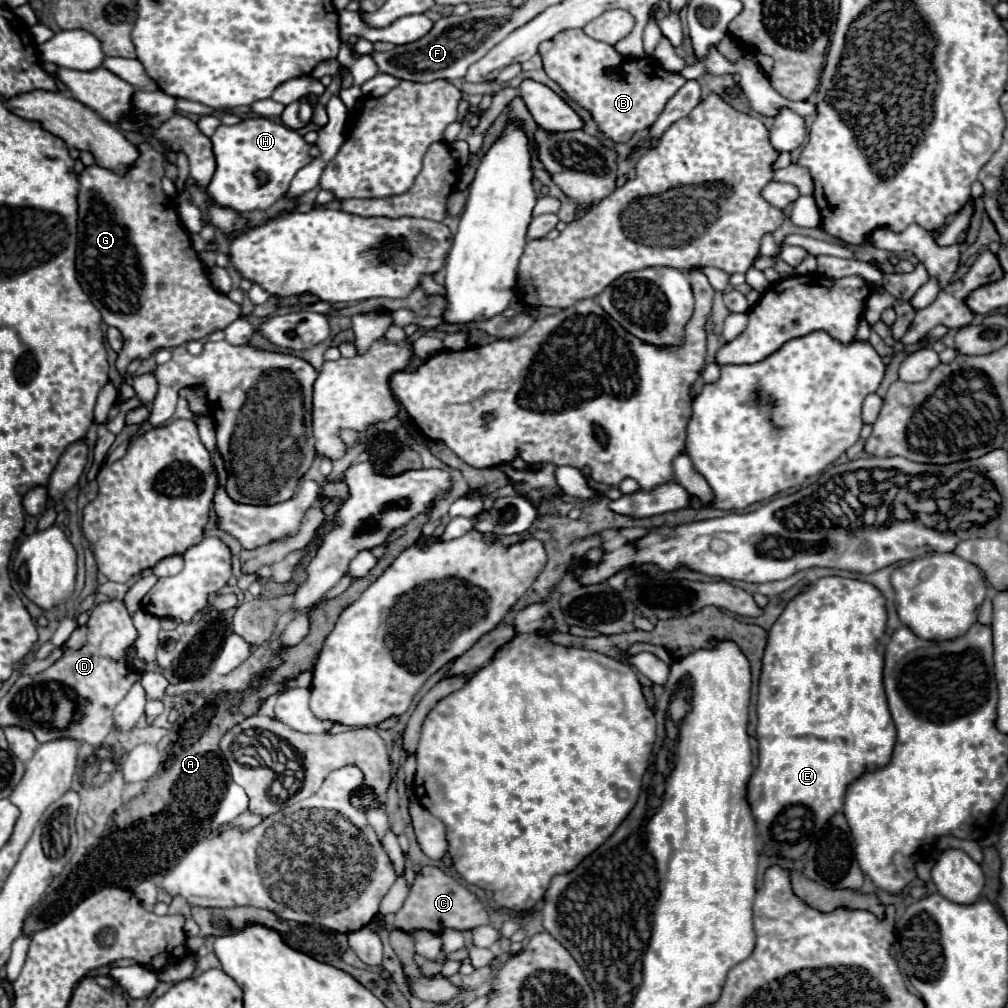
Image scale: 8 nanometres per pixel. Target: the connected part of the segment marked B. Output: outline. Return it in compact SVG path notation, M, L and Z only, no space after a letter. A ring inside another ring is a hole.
M568 29L544 41L540 55L546 75L582 109L590 111L598 129L614 143L626 143L634 133L650 129L666 101L686 83L680 73L662 69L656 59L628 59L612 45L588 37L582 29Z

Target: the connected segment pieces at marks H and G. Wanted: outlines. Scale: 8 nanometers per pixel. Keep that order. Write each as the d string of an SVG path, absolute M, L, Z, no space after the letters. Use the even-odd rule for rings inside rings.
M248 117L246 121L232 127L218 125L210 141L216 159L216 171L206 187L208 197L212 197L212 201L222 207L236 209L238 213L272 207L288 191L296 171L312 161L308 155L310 145L296 129L266 117ZM260 171L268 177L266 185L260 185L256 177Z
M146 141L138 145L138 153L136 163L124 175L96 163L84 167L78 191L78 283L102 313L102 321L118 327L124 335L124 349L116 361L118 371L126 371L132 359L146 359L156 349L172 349L194 339L204 339L212 331L226 329L242 315L236 303L212 287L208 269L190 243L190 233L178 221L174 199L162 191L160 179L164 177L164 153Z

